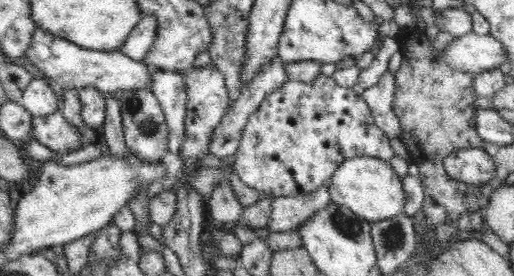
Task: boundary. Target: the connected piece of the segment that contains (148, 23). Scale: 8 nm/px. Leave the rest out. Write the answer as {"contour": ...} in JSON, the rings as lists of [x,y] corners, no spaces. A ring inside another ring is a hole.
{"contour":[[[146,16],[132,29],[122,45],[121,53],[137,61],[146,61],[146,53],[150,51],[158,33],[156,16]]]}

